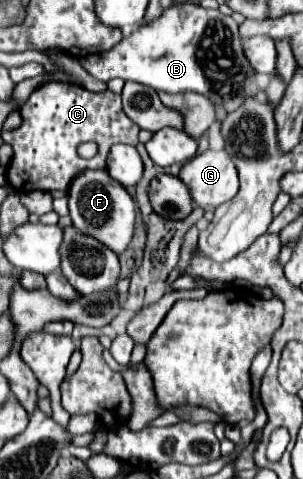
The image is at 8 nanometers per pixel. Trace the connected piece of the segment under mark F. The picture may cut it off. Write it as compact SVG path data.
M85 170L69 186L69 212L73 226L99 242L115 254L123 254L135 234L135 202L127 190L115 182L107 172Z

